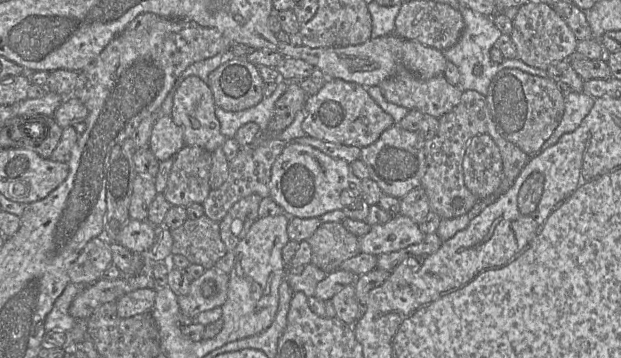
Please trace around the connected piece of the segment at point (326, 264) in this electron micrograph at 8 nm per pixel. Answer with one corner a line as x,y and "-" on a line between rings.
341,222
323,223
307,241
311,247
311,262
326,274
338,269
343,262
360,253
359,237
348,231

